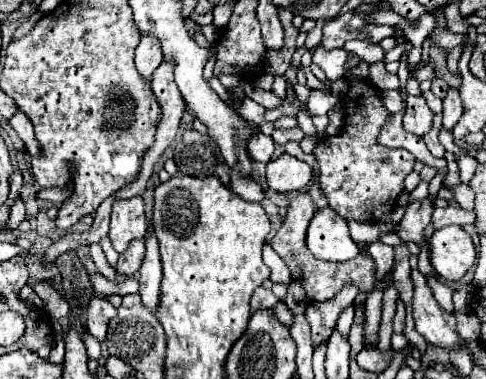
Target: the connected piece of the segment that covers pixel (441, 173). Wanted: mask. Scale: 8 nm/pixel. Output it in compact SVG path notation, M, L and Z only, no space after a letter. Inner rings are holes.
M446 168L439 170L437 175L429 183L429 196L431 200L435 200L439 189L442 187L443 178L447 175Z

